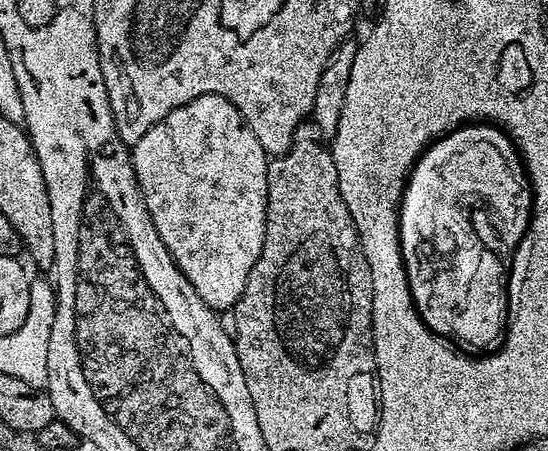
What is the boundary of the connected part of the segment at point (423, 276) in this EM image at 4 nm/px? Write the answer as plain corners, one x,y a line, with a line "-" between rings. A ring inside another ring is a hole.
484,121
461,125
441,135
435,143
429,143
423,157
417,159
408,172
404,197
400,200
400,252
408,284
414,293
428,287
427,273
416,271
416,251
420,255
445,255
448,259
455,255
464,259
468,255
469,261
476,263
469,269
465,283
460,279
444,279
433,285
434,294
452,296
448,303
437,305
431,322
449,340
459,341
476,353
491,353
504,346
504,336
508,334
507,260
492,253
491,246
468,243
464,239
444,239
444,231
448,231
448,235
460,235
460,231
468,227
468,223
464,223
464,213
476,208
476,203
486,208
486,222
498,233
501,253
504,257
511,256
532,219
532,182
507,131
-
412,227
416,227
416,231
436,231
438,241
412,239

